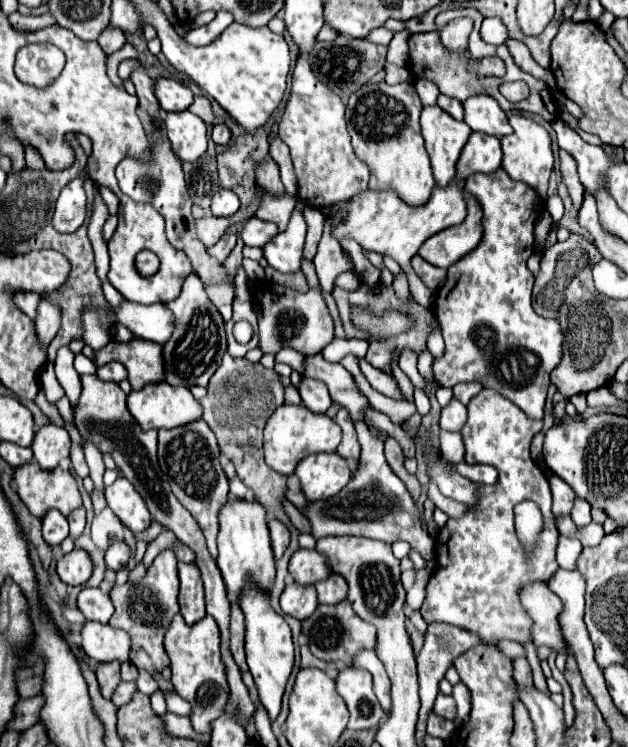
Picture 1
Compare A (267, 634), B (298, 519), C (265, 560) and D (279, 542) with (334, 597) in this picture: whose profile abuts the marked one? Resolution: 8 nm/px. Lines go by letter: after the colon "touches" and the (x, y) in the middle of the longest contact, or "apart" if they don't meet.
A: apart
B: apart
C: apart
D: apart

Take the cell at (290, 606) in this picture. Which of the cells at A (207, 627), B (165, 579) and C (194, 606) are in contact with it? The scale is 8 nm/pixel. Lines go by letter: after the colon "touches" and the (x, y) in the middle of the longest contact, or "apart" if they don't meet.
A: apart
B: apart
C: apart

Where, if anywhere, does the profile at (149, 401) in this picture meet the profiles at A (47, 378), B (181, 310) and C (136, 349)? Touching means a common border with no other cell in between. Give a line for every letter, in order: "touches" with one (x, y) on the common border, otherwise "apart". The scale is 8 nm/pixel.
A: apart
B: touches (177, 385)
C: touches (148, 384)

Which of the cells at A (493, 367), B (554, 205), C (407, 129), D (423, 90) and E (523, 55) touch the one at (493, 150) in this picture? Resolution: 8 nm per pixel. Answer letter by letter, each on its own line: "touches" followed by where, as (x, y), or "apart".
A: touches (481, 173)
B: apart
C: apart
D: apart
E: apart

